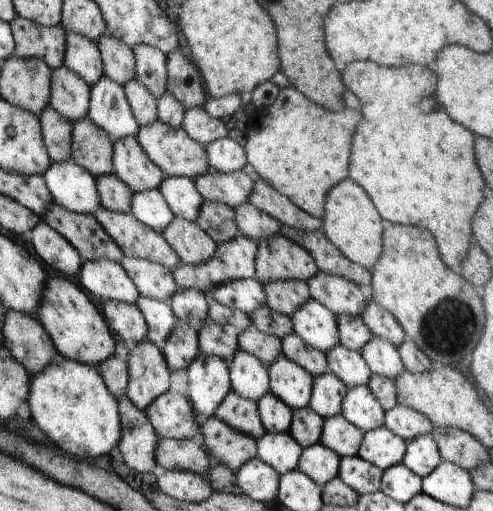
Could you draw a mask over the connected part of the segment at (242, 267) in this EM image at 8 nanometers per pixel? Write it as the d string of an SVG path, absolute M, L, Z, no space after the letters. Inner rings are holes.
M237 235L226 243L219 244L214 256L209 261L194 266L183 263L178 265L172 271L173 279L179 290L195 288L208 295L216 285L241 278L255 278L256 251L257 243L255 241L243 235Z

